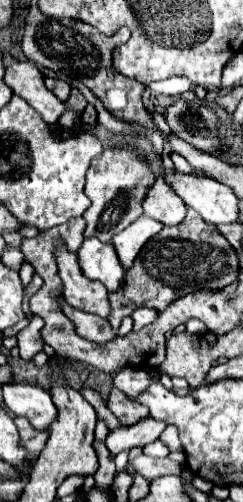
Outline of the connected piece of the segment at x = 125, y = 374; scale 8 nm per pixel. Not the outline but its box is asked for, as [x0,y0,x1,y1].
[114,368,160,396]

